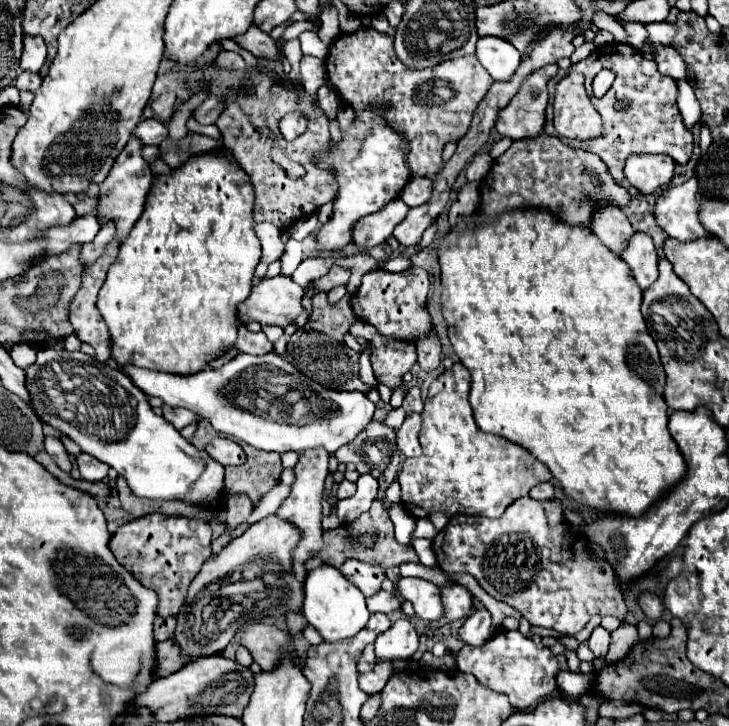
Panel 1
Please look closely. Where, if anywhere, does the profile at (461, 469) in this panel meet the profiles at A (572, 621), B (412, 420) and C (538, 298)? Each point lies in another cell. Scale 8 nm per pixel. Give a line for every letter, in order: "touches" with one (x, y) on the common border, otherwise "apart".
A: touches (488, 516)
B: touches (418, 439)
C: touches (497, 434)

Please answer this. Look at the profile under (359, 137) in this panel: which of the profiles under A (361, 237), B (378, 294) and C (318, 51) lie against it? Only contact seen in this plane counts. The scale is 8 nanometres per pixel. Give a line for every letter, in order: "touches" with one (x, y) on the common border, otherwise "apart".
A: touches (370, 214)
B: apart
C: apart

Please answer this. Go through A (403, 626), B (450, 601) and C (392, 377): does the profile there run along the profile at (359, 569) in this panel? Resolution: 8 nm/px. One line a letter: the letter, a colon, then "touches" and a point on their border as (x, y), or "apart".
A: apart
B: apart
C: apart

